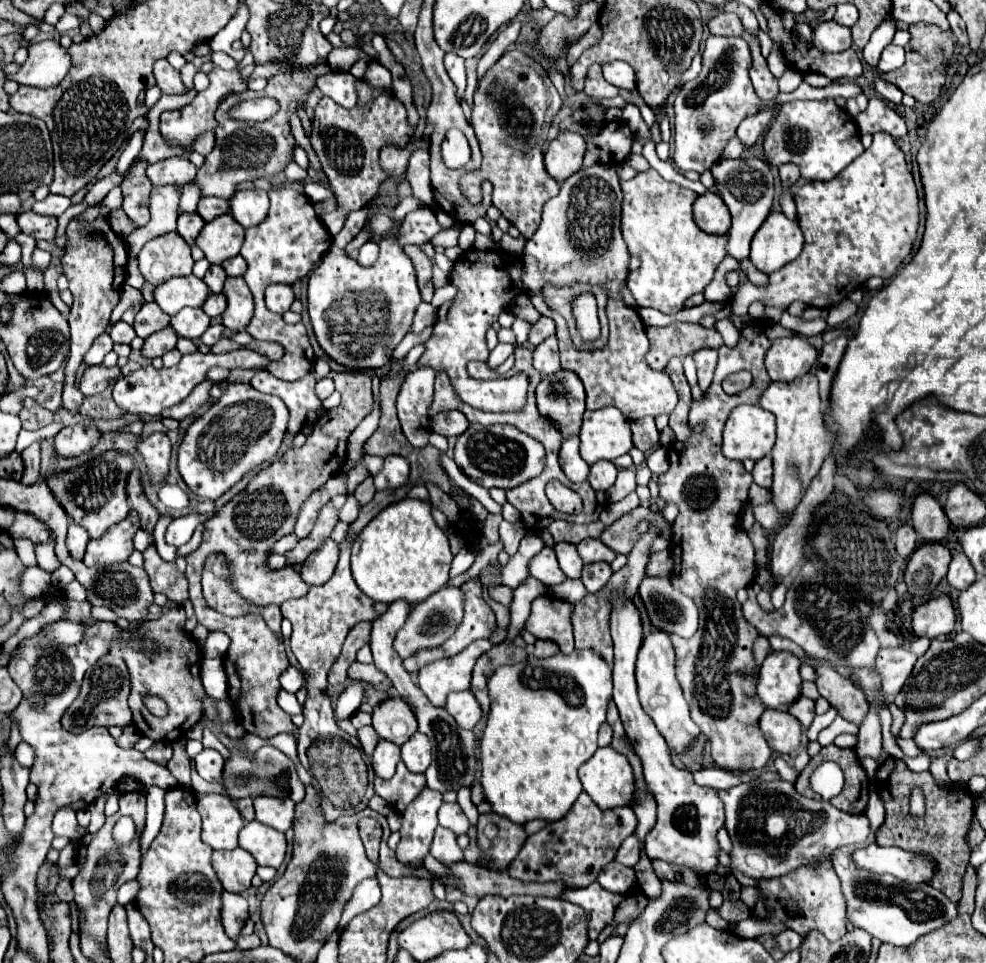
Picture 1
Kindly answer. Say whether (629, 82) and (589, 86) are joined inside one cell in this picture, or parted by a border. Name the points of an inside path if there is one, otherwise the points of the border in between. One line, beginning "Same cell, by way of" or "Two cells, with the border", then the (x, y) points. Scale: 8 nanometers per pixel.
Two cells, with the border (602, 67), (604, 78), (610, 84), (613, 84), (614, 86), (616, 86), (616, 88), (619, 89)

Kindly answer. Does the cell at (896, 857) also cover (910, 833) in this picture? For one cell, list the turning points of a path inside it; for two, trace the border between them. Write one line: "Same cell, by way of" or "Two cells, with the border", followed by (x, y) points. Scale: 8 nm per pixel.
Two cells, with the border (876, 842), (876, 844), (883, 847), (900, 847), (902, 850), (925, 852), (933, 856), (934, 860), (938, 863), (939, 873), (930, 880), (930, 883)

